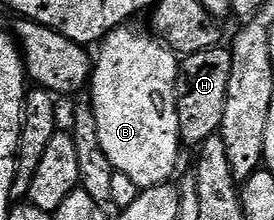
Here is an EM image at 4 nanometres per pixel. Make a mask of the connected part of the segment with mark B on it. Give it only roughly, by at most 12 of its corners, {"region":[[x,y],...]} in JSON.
{"region":[[112,29],[91,65],[101,150],[143,190],[183,149],[179,58]]}

